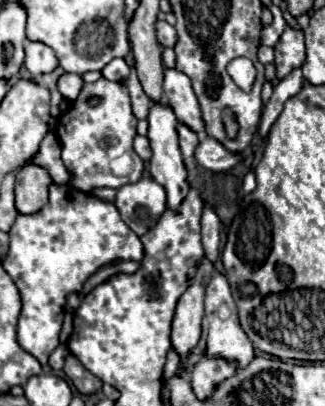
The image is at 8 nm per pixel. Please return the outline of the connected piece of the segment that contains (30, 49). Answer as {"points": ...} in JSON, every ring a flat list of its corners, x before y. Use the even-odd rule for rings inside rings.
{"points":[[25,42,25,68,31,76,41,76,57,68,55,52,41,42]]}

